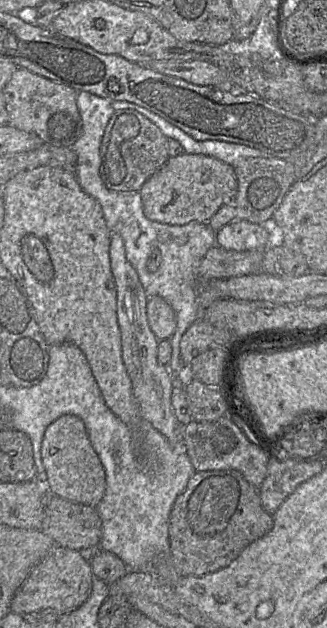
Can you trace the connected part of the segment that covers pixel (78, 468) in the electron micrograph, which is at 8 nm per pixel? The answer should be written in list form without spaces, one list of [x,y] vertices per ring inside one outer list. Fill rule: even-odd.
[[[62,415],[46,428],[41,456],[50,492],[72,502],[97,506],[105,493],[105,470],[91,445],[85,425],[78,416]]]

